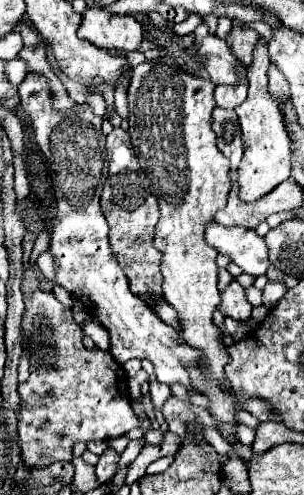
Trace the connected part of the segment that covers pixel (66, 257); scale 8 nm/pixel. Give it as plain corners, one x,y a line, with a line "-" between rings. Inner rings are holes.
27,73
19,85
19,97
21,107
31,117
39,143
39,151
25,151
31,197
53,187
57,199
49,249
59,263
55,283
79,299
91,315
99,313
99,323
109,331
109,353
117,363
123,365
133,357
149,359
159,383
169,387
181,383
189,395
195,395
197,391
189,379
189,365
201,363
203,353
181,341
179,331
165,325
141,297
129,291
129,281
109,247
109,223
99,207
99,195
107,177
105,135
101,131
103,119
97,117
87,103
67,111
55,109
49,83
41,73
-
63,119
67,119
67,125

